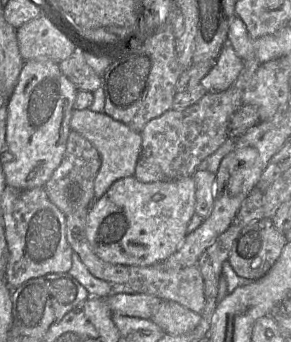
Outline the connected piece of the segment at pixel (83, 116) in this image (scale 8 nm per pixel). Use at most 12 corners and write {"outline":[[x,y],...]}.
{"outline":[[89,108],[70,128],[101,156],[92,206],[115,181],[134,176],[142,137]]}

